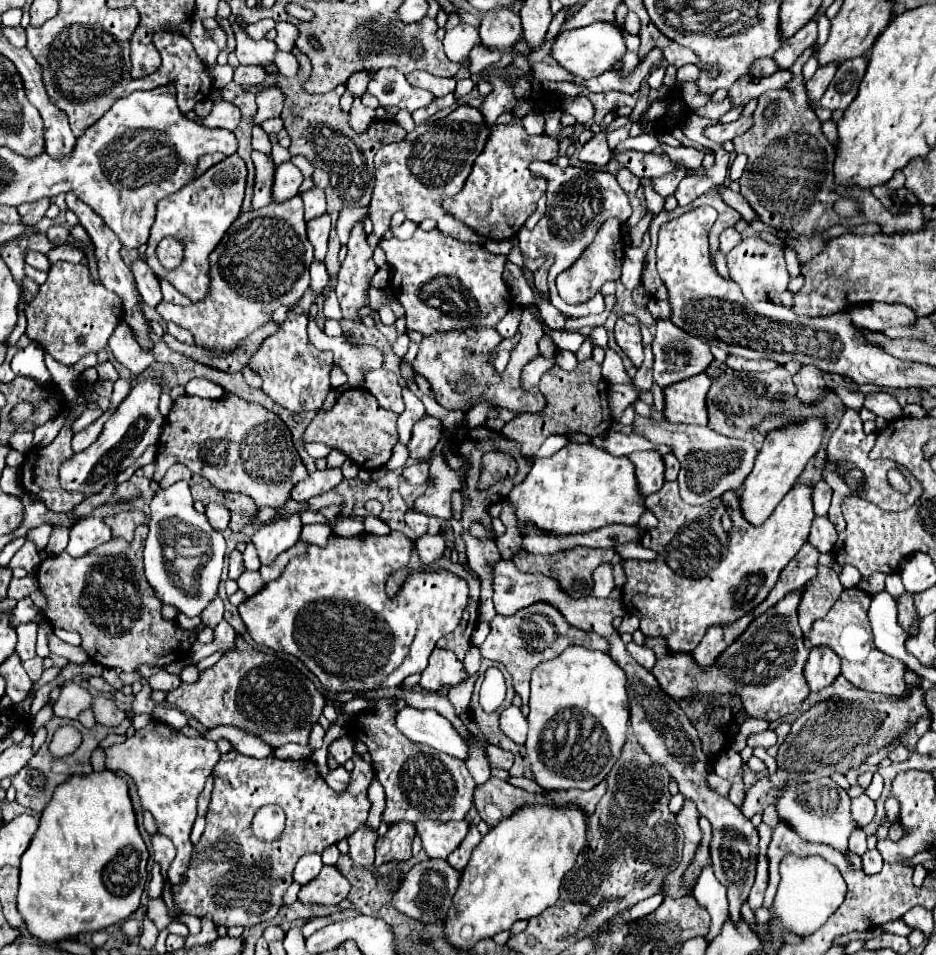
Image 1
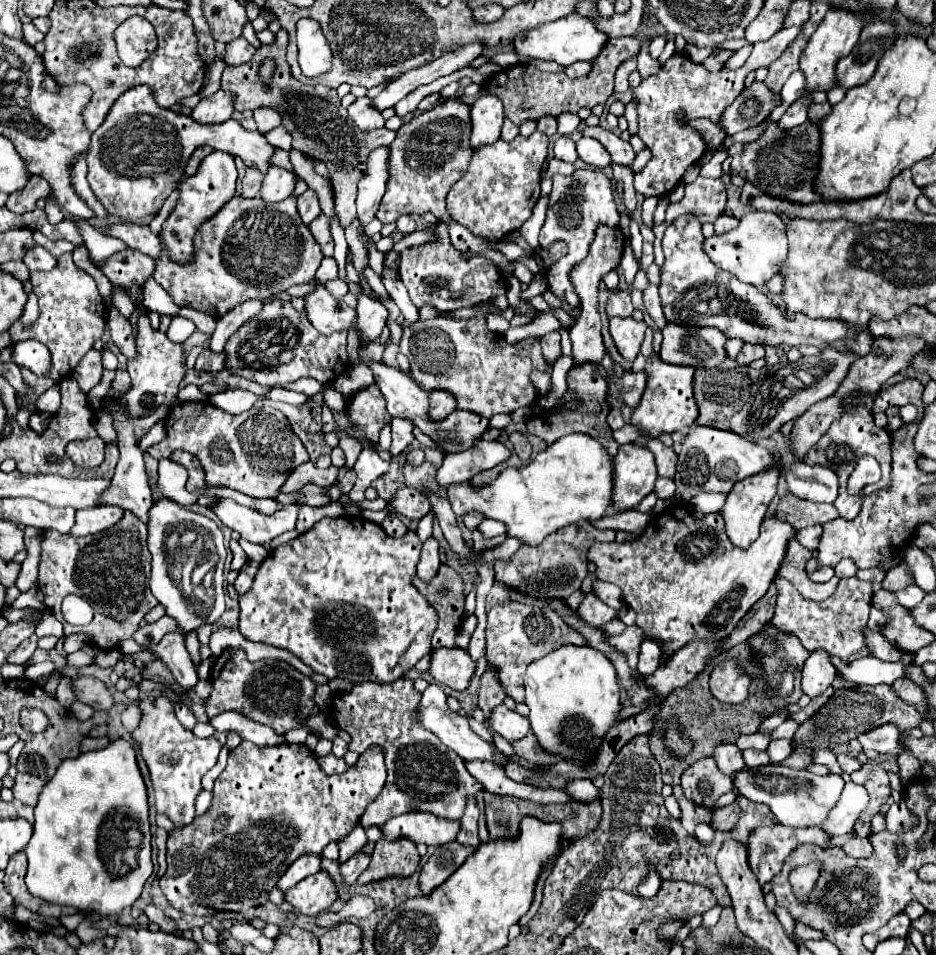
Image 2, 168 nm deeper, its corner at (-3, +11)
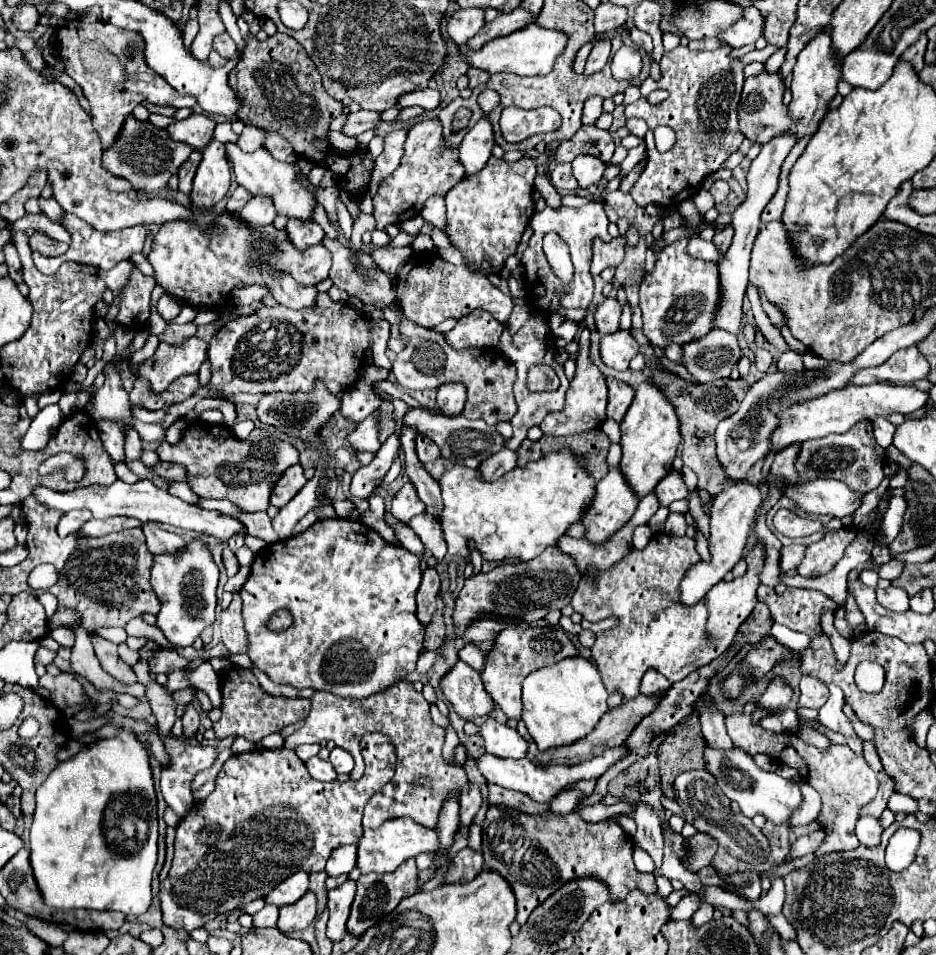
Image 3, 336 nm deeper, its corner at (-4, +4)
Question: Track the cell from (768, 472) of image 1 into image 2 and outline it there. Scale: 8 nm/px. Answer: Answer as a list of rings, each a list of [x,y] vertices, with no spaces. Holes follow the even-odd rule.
[[[774,465],[774,467],[768,467],[764,473],[756,473],[752,477],[746,477],[746,479],[738,481],[732,487],[732,491],[728,493],[726,505],[722,507],[722,515],[724,515],[724,521],[726,521],[726,533],[728,533],[730,541],[736,547],[742,547],[744,549],[754,539],[758,539],[758,533],[760,533],[760,525],[764,521],[764,515],[766,515],[766,511],[770,507],[770,501],[776,495],[778,479],[780,479],[780,469],[778,469],[778,465]]]

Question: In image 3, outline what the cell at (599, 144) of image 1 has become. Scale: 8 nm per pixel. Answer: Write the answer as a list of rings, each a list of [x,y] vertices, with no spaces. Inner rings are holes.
[[[579,156],[571,166],[573,166],[573,176],[577,180],[577,188],[589,188],[591,184],[597,184],[601,180],[607,164],[601,162],[599,158]]]

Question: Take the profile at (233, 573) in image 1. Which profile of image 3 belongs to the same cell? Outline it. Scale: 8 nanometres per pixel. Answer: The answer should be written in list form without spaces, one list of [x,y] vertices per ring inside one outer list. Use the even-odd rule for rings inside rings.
[[[225,548],[225,550],[223,550],[223,566],[225,566],[225,570],[227,570],[227,576],[229,576],[229,578],[231,578],[231,576],[235,576],[235,574],[237,574],[237,570],[239,570],[239,562],[237,562],[235,554],[233,554],[229,548]]]

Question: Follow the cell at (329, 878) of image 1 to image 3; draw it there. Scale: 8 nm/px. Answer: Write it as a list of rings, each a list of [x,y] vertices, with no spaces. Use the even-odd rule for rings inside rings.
[[[313,892],[303,894],[295,904],[279,908],[279,920],[277,928],[281,932],[293,932],[293,930],[305,930],[317,916],[317,900]]]

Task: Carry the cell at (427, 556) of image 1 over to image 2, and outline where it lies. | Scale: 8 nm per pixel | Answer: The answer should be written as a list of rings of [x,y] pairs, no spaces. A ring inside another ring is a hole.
[[[430,537],[424,541],[422,553],[420,553],[420,563],[418,563],[420,579],[430,581],[438,571],[438,567],[440,567],[440,545],[438,545],[438,539]]]

